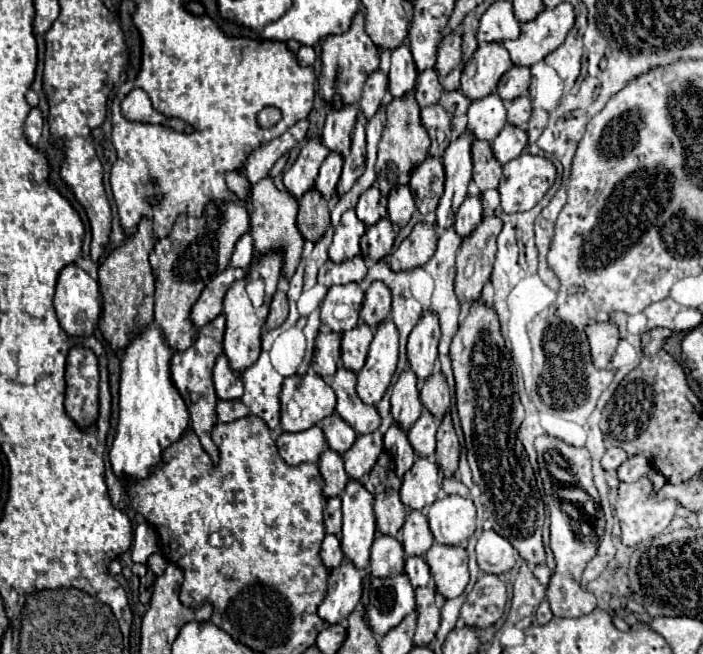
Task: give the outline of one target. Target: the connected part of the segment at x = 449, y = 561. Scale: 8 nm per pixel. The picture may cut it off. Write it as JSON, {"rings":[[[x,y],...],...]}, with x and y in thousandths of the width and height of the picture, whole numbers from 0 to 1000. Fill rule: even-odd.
{"rings":[[[619,829],[605,847],[605,856],[613,869],[613,881],[627,911],[647,914],[661,902],[667,890],[667,872],[664,841],[659,835],[636,835]]]}

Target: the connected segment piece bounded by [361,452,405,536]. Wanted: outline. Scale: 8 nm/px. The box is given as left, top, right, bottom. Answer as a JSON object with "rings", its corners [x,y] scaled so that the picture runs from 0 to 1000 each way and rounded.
{"rings":[[[545,691],[528,722],[514,731],[514,740],[519,740],[519,746],[533,758],[533,792],[539,813],[565,820],[576,795],[576,774],[568,761],[570,734],[562,725],[559,703],[550,691]]]}

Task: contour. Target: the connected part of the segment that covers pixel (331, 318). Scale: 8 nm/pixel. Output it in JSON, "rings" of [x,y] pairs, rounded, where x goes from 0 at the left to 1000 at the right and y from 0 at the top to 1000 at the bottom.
{"rings":[[[485,434],[471,437],[459,465],[457,465],[457,489],[474,508],[491,508],[511,495],[511,477],[516,465],[516,443],[511,434]]]}

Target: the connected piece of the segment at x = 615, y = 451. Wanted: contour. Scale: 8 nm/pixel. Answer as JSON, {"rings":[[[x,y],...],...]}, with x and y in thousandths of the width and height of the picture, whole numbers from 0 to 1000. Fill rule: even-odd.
{"rings":[[[866,685],[855,703],[855,713],[858,719],[869,722],[869,719],[878,719],[889,703],[892,703],[892,694],[886,685]]]}

